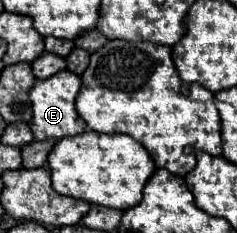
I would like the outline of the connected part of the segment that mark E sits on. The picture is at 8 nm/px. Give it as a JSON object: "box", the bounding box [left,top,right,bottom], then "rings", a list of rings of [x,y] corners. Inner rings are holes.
{"box":[29,69,87,141],"rings":[[[63,69],[57,75],[51,75],[49,79],[35,81],[35,85],[29,89],[29,101],[31,101],[31,109],[33,109],[33,119],[31,119],[29,127],[37,141],[47,139],[47,137],[61,139],[67,135],[79,135],[87,129],[85,121],[75,111],[75,95],[77,95],[79,87],[81,87],[81,77],[71,73],[69,69]]]}

